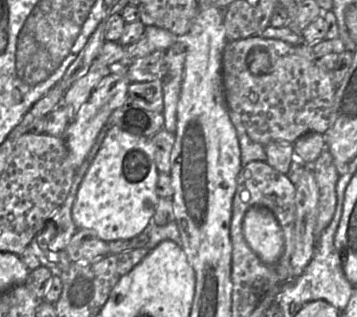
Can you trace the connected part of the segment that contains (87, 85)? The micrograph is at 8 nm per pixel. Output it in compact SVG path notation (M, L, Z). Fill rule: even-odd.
M96 58L88 72L65 92L61 105L67 109L69 123L74 119L81 106L88 101L91 93L113 70Z

